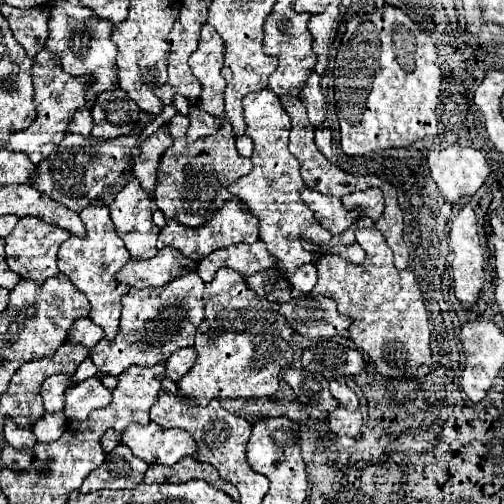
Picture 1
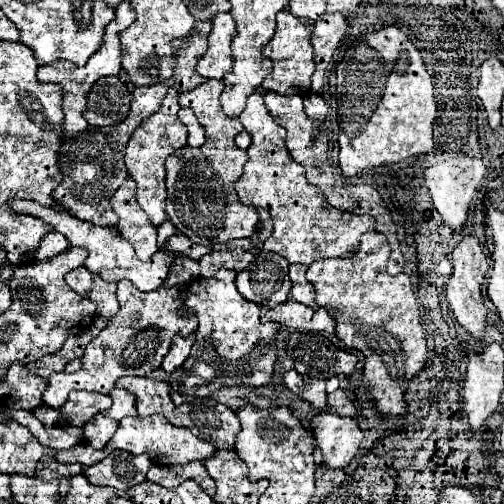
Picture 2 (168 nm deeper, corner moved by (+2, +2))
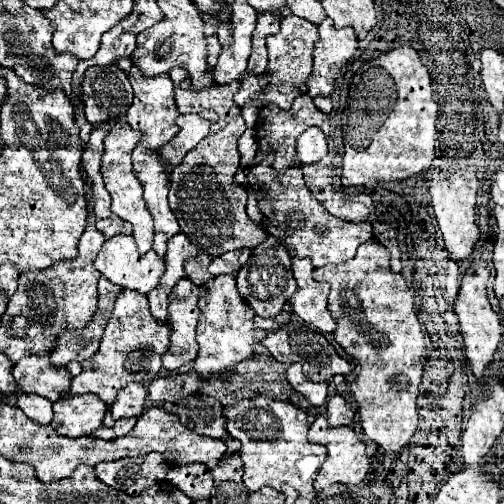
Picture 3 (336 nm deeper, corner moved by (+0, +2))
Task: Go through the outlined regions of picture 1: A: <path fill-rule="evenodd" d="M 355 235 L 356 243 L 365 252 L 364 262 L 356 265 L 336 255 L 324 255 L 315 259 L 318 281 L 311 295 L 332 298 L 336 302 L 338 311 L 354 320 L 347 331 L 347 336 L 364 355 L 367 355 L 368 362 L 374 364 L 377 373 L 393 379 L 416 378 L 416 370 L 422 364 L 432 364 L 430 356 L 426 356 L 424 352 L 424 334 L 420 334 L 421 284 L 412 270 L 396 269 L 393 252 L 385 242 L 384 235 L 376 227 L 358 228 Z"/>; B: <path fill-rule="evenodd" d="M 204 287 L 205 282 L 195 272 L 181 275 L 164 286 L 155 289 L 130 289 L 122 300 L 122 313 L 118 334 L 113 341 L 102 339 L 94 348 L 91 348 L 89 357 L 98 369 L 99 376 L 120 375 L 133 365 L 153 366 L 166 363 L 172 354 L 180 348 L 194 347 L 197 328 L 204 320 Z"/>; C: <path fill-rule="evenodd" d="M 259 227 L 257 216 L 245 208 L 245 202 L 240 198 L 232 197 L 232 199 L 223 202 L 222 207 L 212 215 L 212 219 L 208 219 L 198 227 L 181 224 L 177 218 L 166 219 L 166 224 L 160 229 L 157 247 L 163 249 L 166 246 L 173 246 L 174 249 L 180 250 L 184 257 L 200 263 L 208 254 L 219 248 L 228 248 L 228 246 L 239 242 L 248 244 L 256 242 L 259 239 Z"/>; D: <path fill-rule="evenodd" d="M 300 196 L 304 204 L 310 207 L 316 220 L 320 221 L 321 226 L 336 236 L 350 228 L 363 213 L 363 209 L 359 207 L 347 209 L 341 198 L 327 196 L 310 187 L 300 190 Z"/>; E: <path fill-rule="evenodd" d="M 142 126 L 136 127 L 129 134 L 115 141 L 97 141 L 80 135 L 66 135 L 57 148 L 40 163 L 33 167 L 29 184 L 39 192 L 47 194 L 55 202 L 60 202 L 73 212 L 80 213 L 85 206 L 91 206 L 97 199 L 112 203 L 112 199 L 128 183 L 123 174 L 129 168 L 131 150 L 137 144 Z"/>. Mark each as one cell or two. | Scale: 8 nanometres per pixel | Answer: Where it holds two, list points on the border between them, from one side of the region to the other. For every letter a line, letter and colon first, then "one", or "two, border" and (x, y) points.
A: one
B: one
C: one
D: one
E: one

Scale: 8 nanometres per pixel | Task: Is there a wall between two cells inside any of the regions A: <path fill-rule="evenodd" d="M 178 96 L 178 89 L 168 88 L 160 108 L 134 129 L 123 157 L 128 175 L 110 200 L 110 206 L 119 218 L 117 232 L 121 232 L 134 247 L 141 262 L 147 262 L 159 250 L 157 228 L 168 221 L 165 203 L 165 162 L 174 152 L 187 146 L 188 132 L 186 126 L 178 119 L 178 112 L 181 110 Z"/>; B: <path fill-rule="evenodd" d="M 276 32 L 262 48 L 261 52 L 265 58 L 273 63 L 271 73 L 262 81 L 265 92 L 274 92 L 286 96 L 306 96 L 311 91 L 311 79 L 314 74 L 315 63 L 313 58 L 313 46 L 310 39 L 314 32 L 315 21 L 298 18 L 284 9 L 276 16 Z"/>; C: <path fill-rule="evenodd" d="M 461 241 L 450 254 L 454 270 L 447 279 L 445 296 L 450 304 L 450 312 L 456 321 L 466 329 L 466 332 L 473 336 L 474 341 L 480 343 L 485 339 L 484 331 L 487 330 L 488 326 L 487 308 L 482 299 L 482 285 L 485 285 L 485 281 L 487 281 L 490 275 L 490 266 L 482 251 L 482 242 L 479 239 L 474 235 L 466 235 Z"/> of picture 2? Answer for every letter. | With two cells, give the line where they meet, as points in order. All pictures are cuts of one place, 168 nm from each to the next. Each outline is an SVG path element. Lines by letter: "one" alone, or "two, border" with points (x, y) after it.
A: two, border (128, 174), (135, 184), (134, 194), (137, 204), (156, 228)
B: one
C: one

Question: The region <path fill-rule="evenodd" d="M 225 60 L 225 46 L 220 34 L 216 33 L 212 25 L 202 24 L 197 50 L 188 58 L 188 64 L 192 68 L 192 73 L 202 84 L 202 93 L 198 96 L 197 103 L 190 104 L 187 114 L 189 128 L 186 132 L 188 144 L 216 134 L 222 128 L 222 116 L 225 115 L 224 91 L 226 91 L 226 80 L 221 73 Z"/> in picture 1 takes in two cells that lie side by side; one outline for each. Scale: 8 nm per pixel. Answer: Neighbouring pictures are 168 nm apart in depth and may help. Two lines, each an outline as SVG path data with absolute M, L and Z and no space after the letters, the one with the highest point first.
M202 24L197 50L188 58L192 73L202 84L197 105L211 116L225 115L224 91L226 80L221 73L225 60L225 46L212 25Z
M197 103L190 104L187 117L190 121L186 132L188 144L194 144L205 136L214 135L222 128L222 116L215 117L207 114Z

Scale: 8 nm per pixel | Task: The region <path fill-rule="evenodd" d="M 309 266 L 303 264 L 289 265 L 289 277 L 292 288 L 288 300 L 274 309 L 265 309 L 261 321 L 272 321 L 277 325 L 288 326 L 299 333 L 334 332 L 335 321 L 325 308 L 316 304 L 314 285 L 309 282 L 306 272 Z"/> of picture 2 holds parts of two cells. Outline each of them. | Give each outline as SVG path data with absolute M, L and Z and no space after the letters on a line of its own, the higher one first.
M298 263L289 265L289 277L292 284L289 297L305 306L317 309L319 306L316 304L314 285L306 277L308 267Z
M288 300L274 309L262 310L261 321L263 323L272 321L277 325L288 326L299 333L334 332L336 326L325 308L310 308L295 300Z

